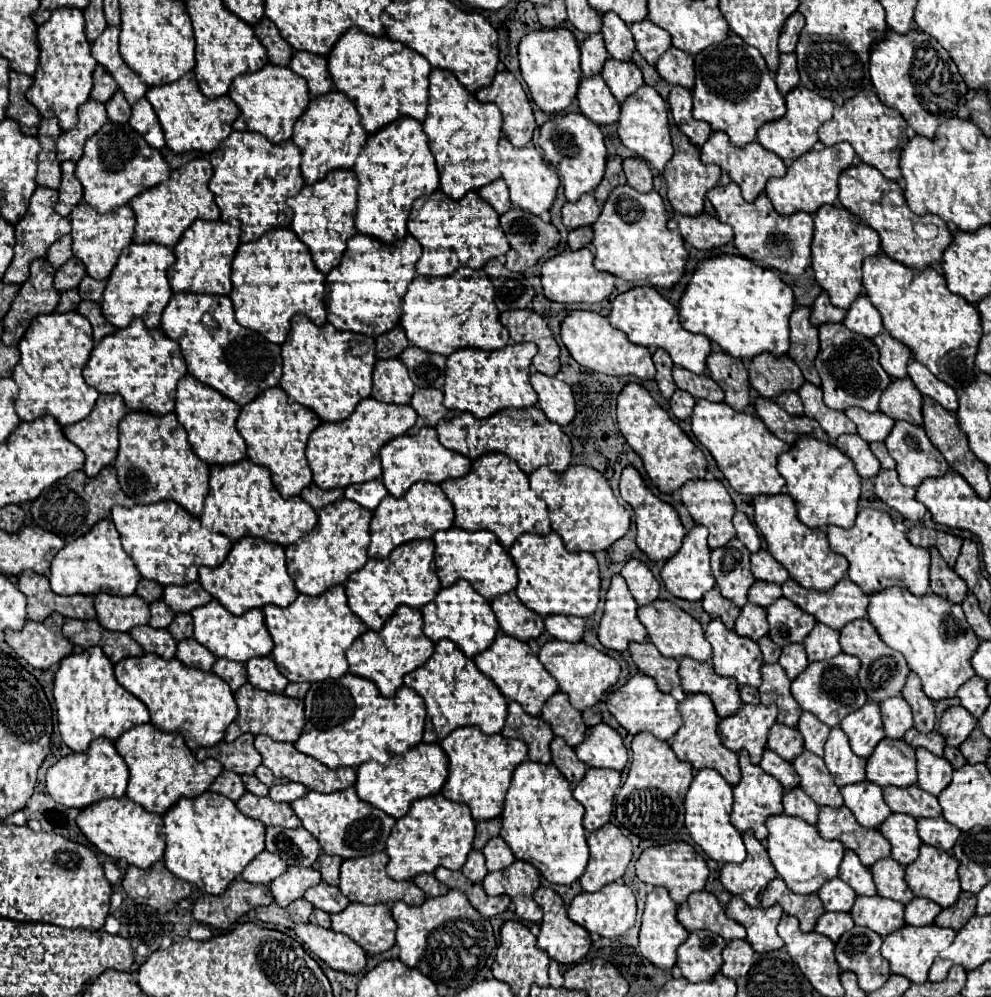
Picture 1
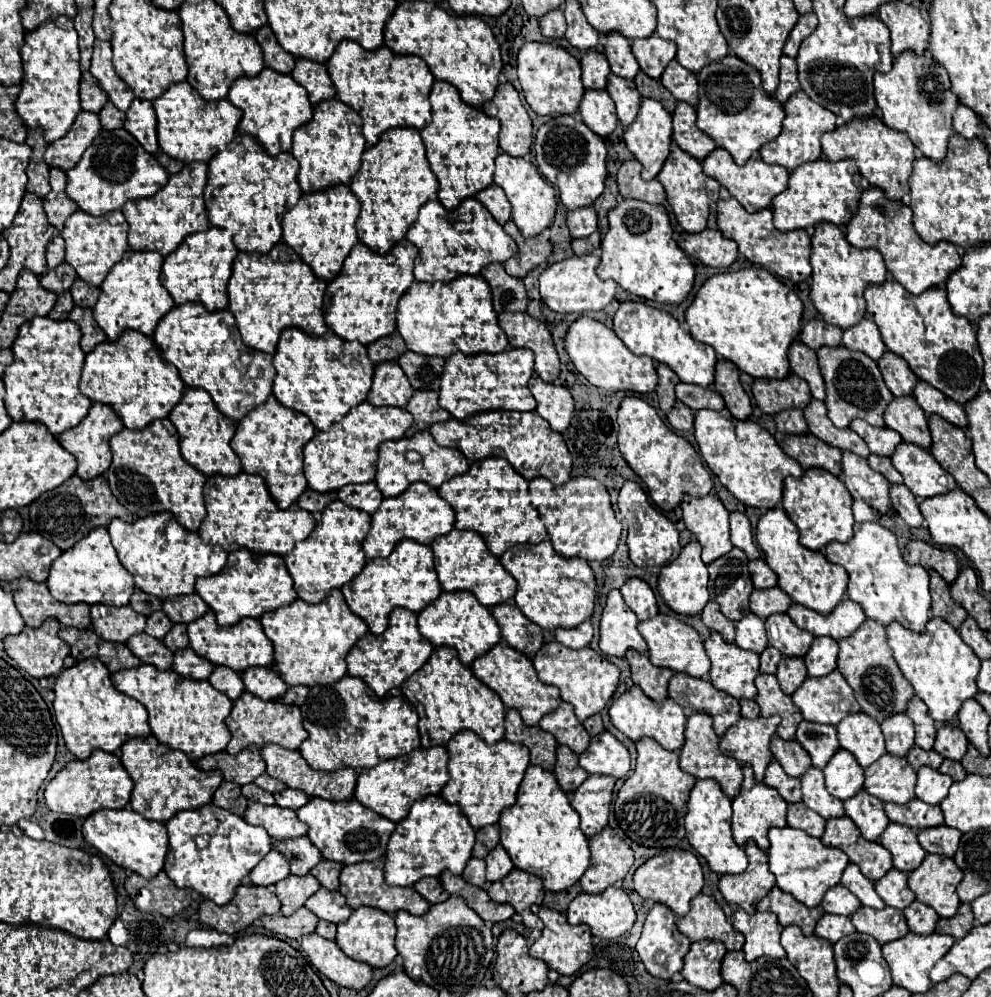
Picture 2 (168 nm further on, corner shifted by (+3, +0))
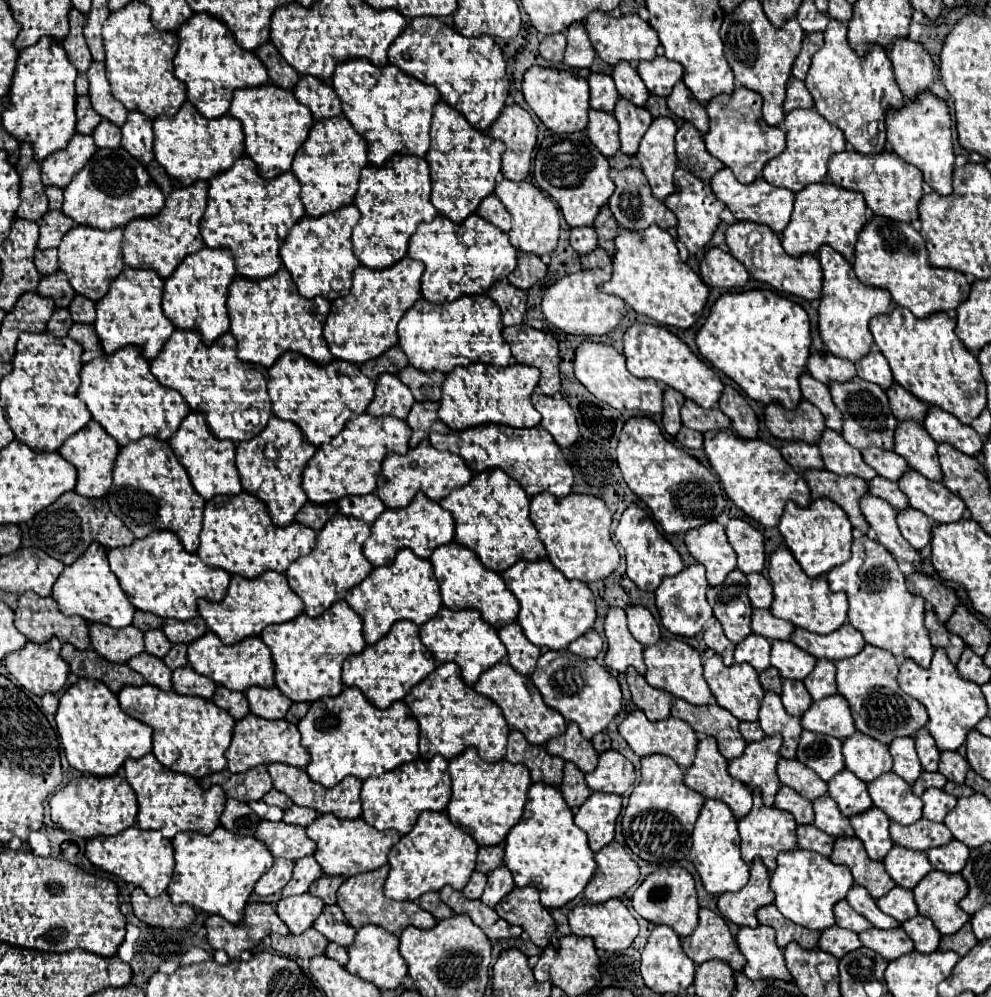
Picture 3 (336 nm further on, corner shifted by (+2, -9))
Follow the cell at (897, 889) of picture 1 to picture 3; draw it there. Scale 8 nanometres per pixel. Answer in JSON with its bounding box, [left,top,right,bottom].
[876,885,918,923]

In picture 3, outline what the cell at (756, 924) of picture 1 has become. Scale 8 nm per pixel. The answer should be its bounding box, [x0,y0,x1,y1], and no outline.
[738,925,792,981]

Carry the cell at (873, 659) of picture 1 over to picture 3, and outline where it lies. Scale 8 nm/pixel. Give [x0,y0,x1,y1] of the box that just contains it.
[836,645,928,745]

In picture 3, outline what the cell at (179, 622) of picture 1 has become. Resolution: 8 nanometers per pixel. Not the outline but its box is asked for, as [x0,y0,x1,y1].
[164,645,188,669]

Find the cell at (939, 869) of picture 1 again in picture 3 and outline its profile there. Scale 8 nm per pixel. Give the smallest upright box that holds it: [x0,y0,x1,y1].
[912,871,970,935]

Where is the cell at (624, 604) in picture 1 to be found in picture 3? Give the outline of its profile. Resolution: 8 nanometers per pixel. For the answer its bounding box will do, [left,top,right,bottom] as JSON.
[604,607,646,675]

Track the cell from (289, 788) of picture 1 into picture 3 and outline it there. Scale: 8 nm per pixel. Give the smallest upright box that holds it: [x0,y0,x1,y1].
[284,805,316,825]

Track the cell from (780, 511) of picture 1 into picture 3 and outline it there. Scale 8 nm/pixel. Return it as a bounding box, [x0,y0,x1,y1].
[768,545,848,635]

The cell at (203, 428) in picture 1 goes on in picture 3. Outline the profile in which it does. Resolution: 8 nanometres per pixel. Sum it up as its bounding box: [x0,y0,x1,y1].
[170,413,242,497]

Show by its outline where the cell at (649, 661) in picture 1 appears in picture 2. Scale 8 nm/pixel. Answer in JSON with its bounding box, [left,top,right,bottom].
[627,650,673,702]

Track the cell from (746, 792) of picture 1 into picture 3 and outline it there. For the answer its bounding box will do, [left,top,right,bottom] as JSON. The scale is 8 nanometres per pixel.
[738,789,796,871]

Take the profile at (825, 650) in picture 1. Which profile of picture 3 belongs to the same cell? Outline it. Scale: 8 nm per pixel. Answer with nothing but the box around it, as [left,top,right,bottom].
[804,661,836,701]

